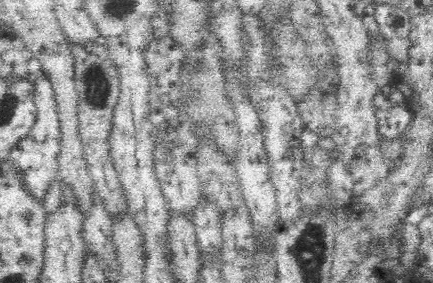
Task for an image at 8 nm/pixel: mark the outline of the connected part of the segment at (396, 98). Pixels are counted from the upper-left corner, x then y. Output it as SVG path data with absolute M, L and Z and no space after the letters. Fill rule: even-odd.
M380 87L374 98L375 115L379 121L379 135L383 139L395 139L409 125L413 112L399 87Z

